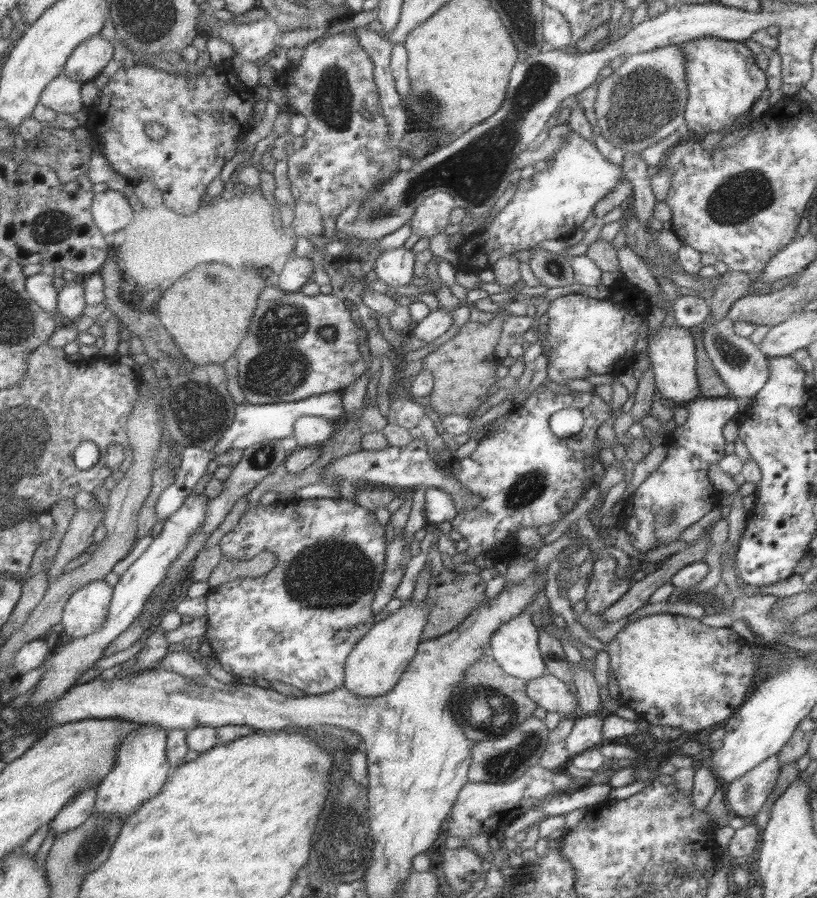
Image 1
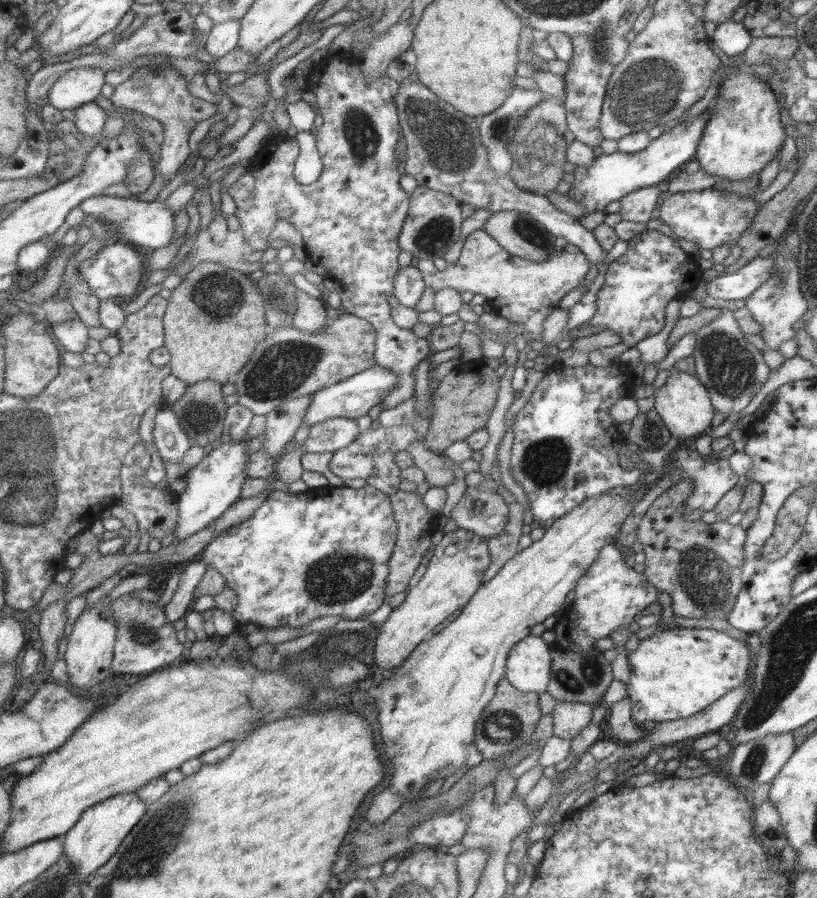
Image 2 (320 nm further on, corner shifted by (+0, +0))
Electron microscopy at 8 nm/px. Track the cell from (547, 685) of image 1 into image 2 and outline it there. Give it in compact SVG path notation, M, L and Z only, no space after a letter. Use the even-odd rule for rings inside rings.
M556 702L551 711L552 735L570 741L590 723L592 707L583 702Z

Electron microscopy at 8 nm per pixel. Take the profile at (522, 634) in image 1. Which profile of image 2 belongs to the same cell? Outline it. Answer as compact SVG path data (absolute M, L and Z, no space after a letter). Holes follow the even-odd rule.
M524 636L507 653L504 678L521 692L545 692L550 678L550 654L540 636Z

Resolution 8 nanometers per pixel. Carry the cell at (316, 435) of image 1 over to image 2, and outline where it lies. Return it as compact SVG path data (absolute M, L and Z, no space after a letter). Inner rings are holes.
M327 418L309 427L302 446L305 452L335 452L353 442L360 432L355 419Z

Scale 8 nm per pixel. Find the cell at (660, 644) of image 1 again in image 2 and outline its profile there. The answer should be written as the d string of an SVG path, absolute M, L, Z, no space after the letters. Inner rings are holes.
M666 628L657 630L645 639L639 640L637 648L629 653L628 666L631 667L629 684L626 685L630 698L631 718L641 726L647 720L667 722L687 718L722 697L725 692L735 689L751 675L752 656L745 641L737 641L727 634L711 628Z

